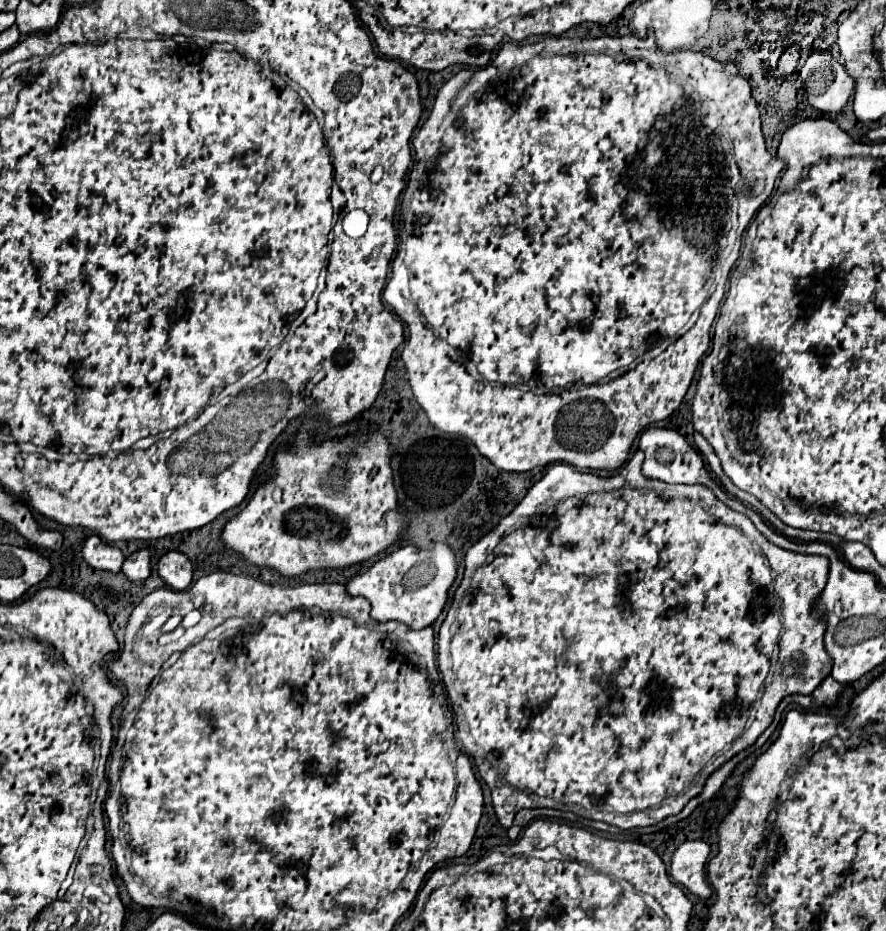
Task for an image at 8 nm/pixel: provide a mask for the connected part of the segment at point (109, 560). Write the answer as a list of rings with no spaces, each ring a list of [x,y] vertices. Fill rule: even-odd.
[[[90,536],[84,544],[84,560],[96,568],[96,570],[110,570],[110,572],[120,572],[124,564],[124,554],[106,542],[102,542],[98,536]]]

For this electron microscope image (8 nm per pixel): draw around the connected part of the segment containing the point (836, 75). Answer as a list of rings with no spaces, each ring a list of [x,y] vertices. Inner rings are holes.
[[[824,52],[808,56],[800,78],[810,106],[830,114],[838,114],[854,90],[854,82],[848,78],[844,66]]]

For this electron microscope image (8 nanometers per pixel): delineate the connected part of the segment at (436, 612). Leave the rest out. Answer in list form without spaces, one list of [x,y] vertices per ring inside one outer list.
[[[438,542],[432,550],[420,550],[414,544],[408,544],[378,560],[368,572],[354,576],[346,584],[346,590],[352,596],[364,596],[372,604],[374,620],[398,620],[418,630],[430,626],[440,616],[448,590],[456,580],[456,570],[456,556],[448,544]]]

